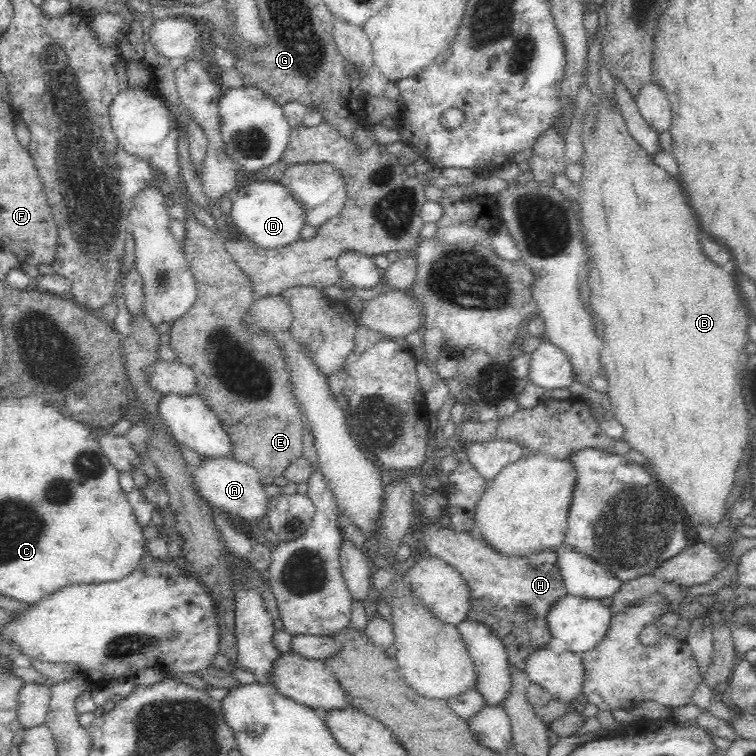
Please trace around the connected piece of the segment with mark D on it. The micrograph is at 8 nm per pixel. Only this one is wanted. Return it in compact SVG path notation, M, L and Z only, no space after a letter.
M252 182L238 190L233 198L231 216L240 231L240 237L263 248L274 249L289 246L300 239L302 228L307 225L306 210L286 186L274 182Z

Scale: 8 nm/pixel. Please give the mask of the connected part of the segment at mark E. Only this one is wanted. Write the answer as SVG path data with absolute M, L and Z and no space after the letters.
M190 213L188 214L188 223L184 223L183 227L186 229L185 240L183 243L183 251L185 252L186 260L188 261L190 270L196 279L196 286L198 289L198 301L195 303L193 308L188 310L188 313L178 320L172 322L171 330L169 333L169 346L175 353L175 360L178 364L185 364L194 371L196 377L196 394L205 402L205 405L220 419L222 427L230 433L232 441L235 442L235 452L232 458L238 462L246 464L252 464L254 468L260 470L261 482L264 485L274 482L276 477L284 475L284 469L293 461L296 460L300 455L303 455L304 446L304 416L299 412L297 402L295 402L294 395L291 393L291 387L288 385L287 372L285 371L285 364L283 364L283 358L281 352L279 352L279 341L274 337L273 334L264 334L263 332L250 332L242 322L242 317L246 314L246 310L250 308L253 300L256 296L253 295L253 290L247 282L247 278L243 276L241 270L235 266L234 261L231 260L231 256L225 249L225 240L217 228L209 230L204 227L201 223L198 223Z

